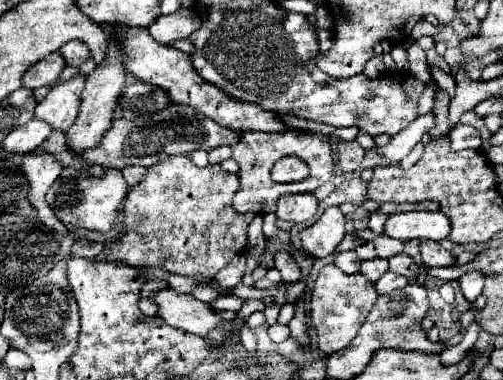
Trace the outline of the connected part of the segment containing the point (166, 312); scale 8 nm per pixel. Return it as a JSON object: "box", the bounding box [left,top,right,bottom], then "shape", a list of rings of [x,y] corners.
{"box":[152,287,220,335],"shape":[[[164,287],[156,291],[152,297],[158,307],[158,317],[162,317],[168,325],[182,329],[194,335],[206,335],[216,325],[220,325],[220,317],[212,311],[210,305],[194,299],[192,295],[184,295],[174,291],[172,287]]]}

